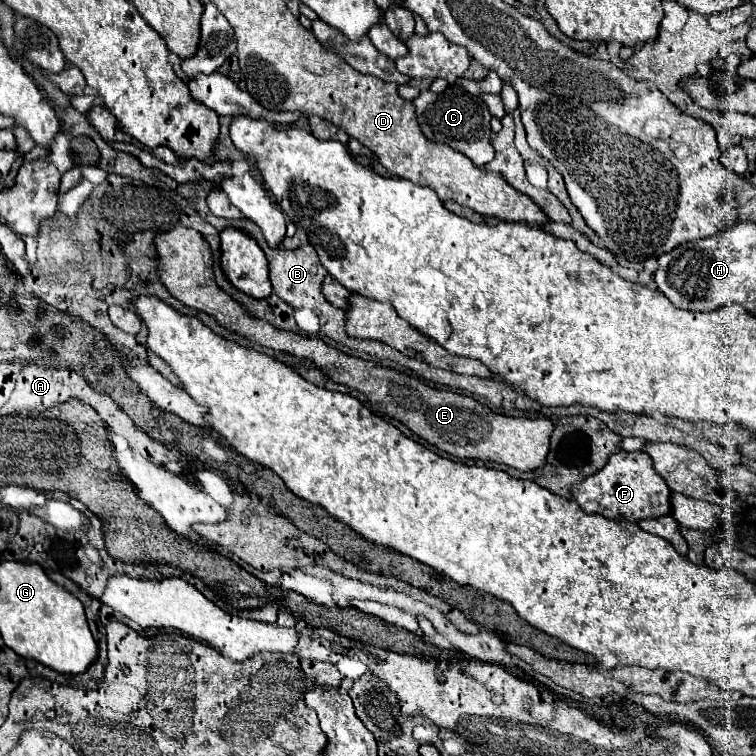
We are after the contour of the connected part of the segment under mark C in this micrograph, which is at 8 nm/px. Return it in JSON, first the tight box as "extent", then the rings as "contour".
{"extent":[413,84,495,168],"contour":[[[455,84],[441,94],[423,90],[413,100],[413,104],[417,108],[419,126],[427,136],[427,140],[451,146],[453,150],[465,154],[477,168],[483,168],[487,162],[493,160],[495,150],[491,146],[491,126],[489,126],[491,112],[479,96],[471,96],[459,84]]]}

